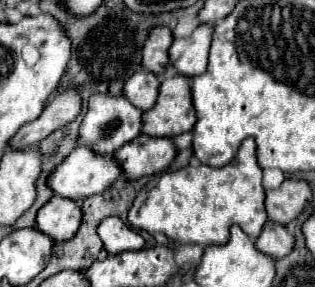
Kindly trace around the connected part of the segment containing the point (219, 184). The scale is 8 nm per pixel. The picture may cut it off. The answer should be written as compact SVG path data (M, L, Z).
M245 139L237 151L237 155L231 159L231 163L227 163L225 167L207 167L207 165L187 165L179 171L169 171L169 173L161 173L155 175L145 187L143 191L139 191L139 195L133 201L133 207L129 209L129 223L133 229L143 229L151 235L155 233L163 233L167 239L171 239L173 243L195 243L201 247L209 247L209 245L223 245L229 239L229 229L233 225L239 225L251 239L259 237L259 231L263 229L265 221L267 221L267 213L265 213L265 189L261 185L261 167L257 165L257 155L255 155L255 139Z

